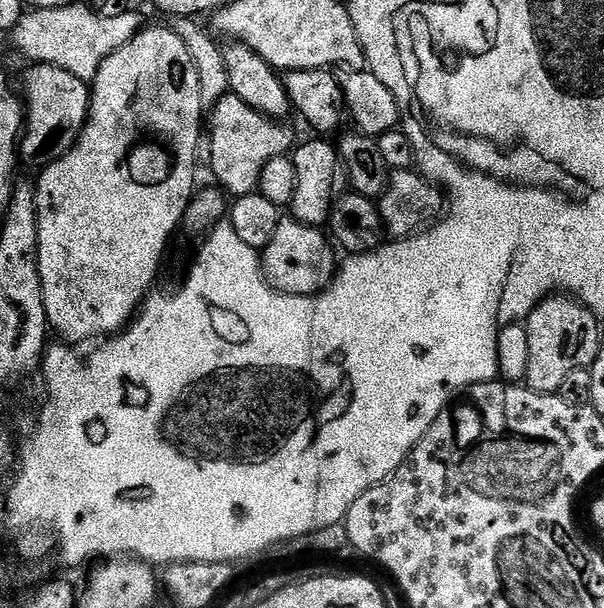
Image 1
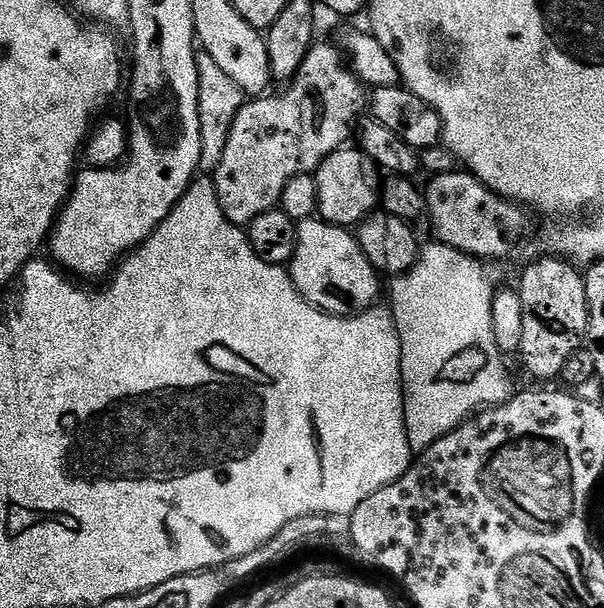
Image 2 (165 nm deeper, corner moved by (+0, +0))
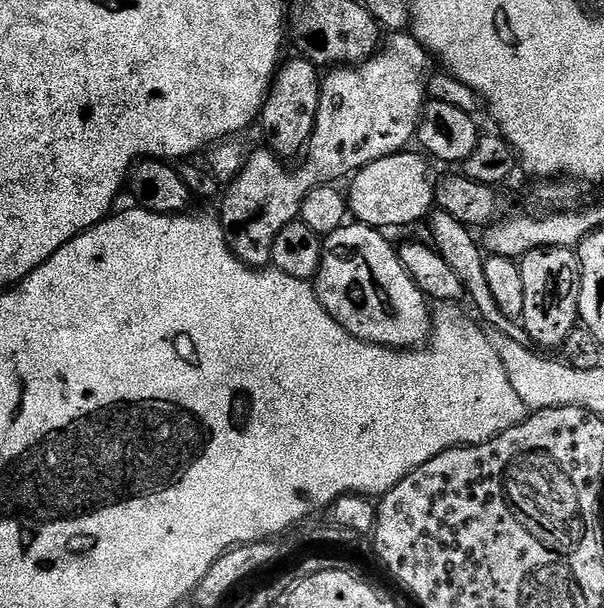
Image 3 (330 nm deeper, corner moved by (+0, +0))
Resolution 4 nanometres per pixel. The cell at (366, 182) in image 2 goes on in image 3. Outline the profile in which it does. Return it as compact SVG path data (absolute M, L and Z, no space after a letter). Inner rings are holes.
M401 150L386 158L378 158L378 162L370 162L351 177L352 185L346 188L346 195L353 221L389 230L416 224L433 211L436 189L434 176L432 180L432 172L428 169L429 161L419 151L412 151Z

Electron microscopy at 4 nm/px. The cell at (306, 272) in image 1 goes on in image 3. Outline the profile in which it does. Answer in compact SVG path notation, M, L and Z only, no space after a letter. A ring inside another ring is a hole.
M349 222L334 230L334 234L323 237L324 249L320 255L320 268L314 277L316 296L333 318L350 335L368 344L380 344L383 348L407 350L423 345L432 331L432 316L429 301L424 291L406 274L402 266L397 245L387 240L385 233L369 224Z

